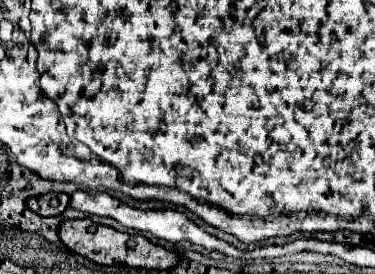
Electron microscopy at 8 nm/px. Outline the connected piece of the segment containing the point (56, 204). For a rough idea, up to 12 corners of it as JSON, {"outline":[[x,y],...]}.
{"outline":[[66,193],[30,197],[28,207],[42,217],[58,217],[70,205]]}

